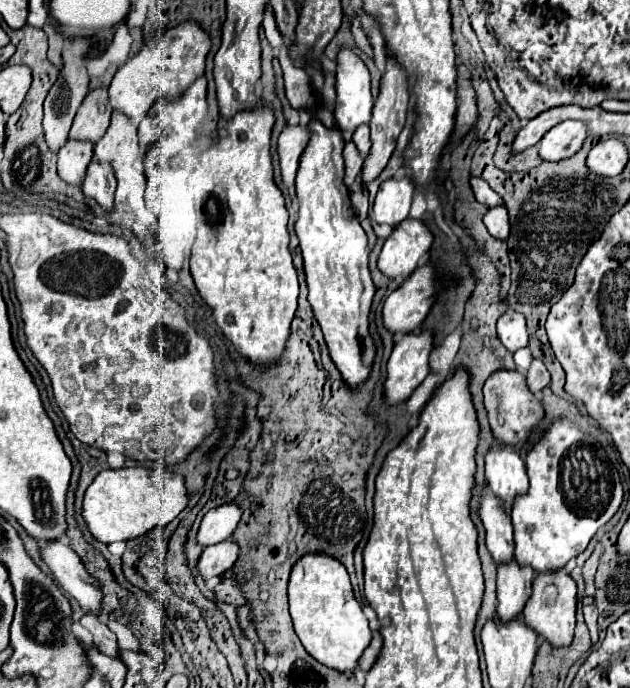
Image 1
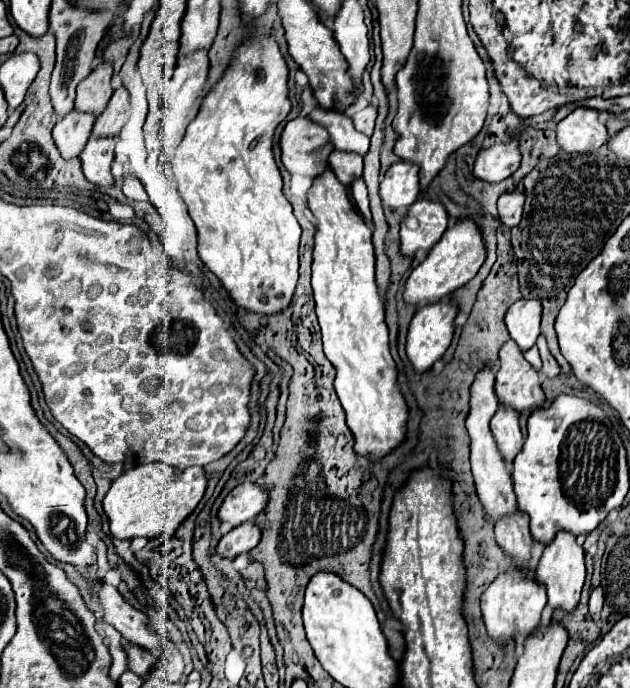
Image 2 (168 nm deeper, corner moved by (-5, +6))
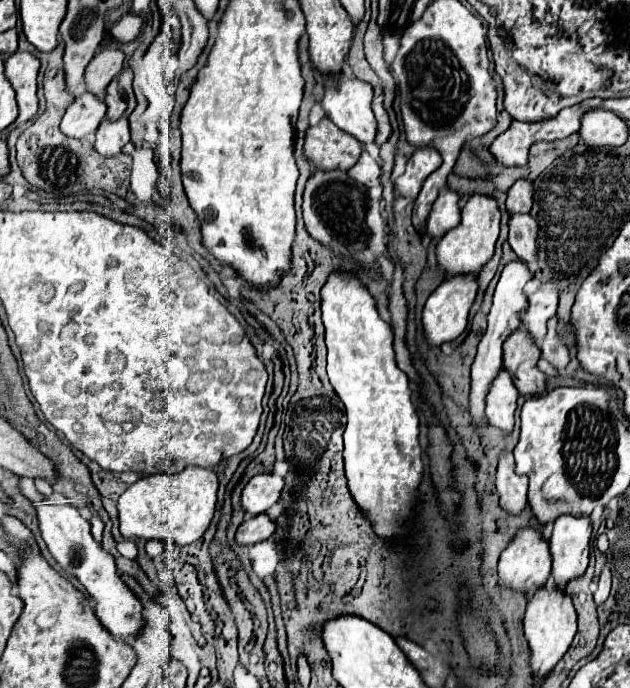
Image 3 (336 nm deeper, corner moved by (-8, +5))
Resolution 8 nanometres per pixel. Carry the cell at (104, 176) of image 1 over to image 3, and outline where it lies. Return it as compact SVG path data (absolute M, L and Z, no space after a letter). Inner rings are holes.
M104 120L98 130L96 130L96 142L94 142L94 150L106 158L118 156L122 146L130 140L128 134L128 120L118 120L118 122L110 122Z

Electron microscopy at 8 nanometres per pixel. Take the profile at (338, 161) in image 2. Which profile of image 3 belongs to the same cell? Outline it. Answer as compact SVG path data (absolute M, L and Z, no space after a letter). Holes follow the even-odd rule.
M362 150L358 162L346 174L348 174L348 178L352 178L352 180L356 180L356 182L360 182L360 184L370 188L370 186L378 184L380 166L378 166L378 162L366 150Z

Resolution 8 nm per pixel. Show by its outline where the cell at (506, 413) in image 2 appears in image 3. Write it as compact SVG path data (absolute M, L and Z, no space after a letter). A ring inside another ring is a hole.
M502 370L492 382L490 394L486 396L486 416L492 426L510 434L514 430L514 412L516 412L518 392L512 384L512 378Z

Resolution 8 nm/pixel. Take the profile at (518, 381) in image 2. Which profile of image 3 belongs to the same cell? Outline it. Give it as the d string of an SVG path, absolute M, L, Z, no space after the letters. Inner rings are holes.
M516 330L504 342L504 370L514 378L520 396L538 396L546 390L546 376L536 368L540 348L526 334Z

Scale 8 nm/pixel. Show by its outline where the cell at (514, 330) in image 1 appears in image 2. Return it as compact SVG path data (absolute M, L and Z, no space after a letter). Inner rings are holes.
M519 299L509 307L505 323L511 339L521 347L521 351L531 349L541 333L541 301Z

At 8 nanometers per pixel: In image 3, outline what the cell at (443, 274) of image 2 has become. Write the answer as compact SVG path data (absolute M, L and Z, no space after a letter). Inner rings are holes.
M474 194L462 208L462 220L456 228L448 230L436 246L436 260L438 268L444 270L446 278L460 276L460 274L478 274L494 254L494 244L500 232L500 210L494 198Z

